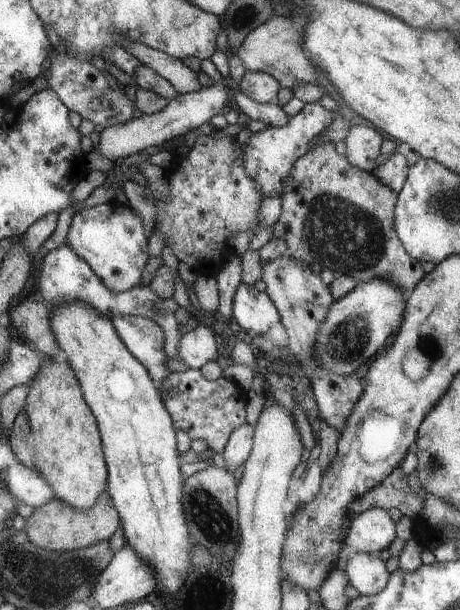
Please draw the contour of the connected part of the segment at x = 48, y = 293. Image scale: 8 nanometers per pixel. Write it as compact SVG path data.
M66 243L52 249L43 261L39 288L45 303L51 306L57 307L63 302L81 300L111 319L127 316L151 319L160 310L162 299L149 286L140 285L125 291L111 291L83 257Z

